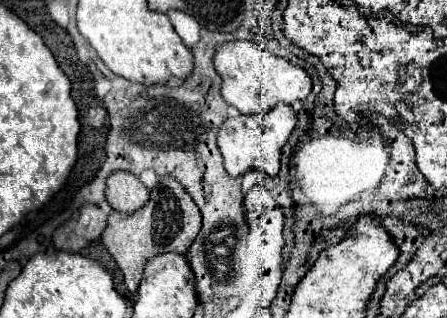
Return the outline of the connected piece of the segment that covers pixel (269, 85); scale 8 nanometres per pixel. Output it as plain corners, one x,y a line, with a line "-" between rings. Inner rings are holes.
229,41
217,47
215,69
223,79
223,99
245,115
265,115
277,103
291,105
295,101
303,101
313,87
311,77
303,67
291,65
289,61
271,55
269,51
257,47
253,41

